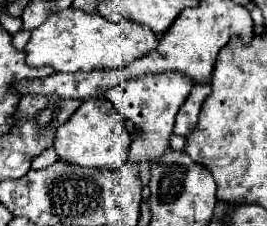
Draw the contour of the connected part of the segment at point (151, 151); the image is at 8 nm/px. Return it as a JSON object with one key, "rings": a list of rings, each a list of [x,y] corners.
{"rings":[[[171,72],[171,74],[155,74],[155,76],[125,80],[107,92],[107,98],[115,104],[115,108],[137,126],[129,148],[129,162],[141,164],[143,158],[147,158],[149,166],[153,166],[155,162],[159,162],[159,158],[163,158],[163,154],[169,150],[169,138],[173,134],[175,114],[189,96],[191,88],[193,86],[187,76]]]}

